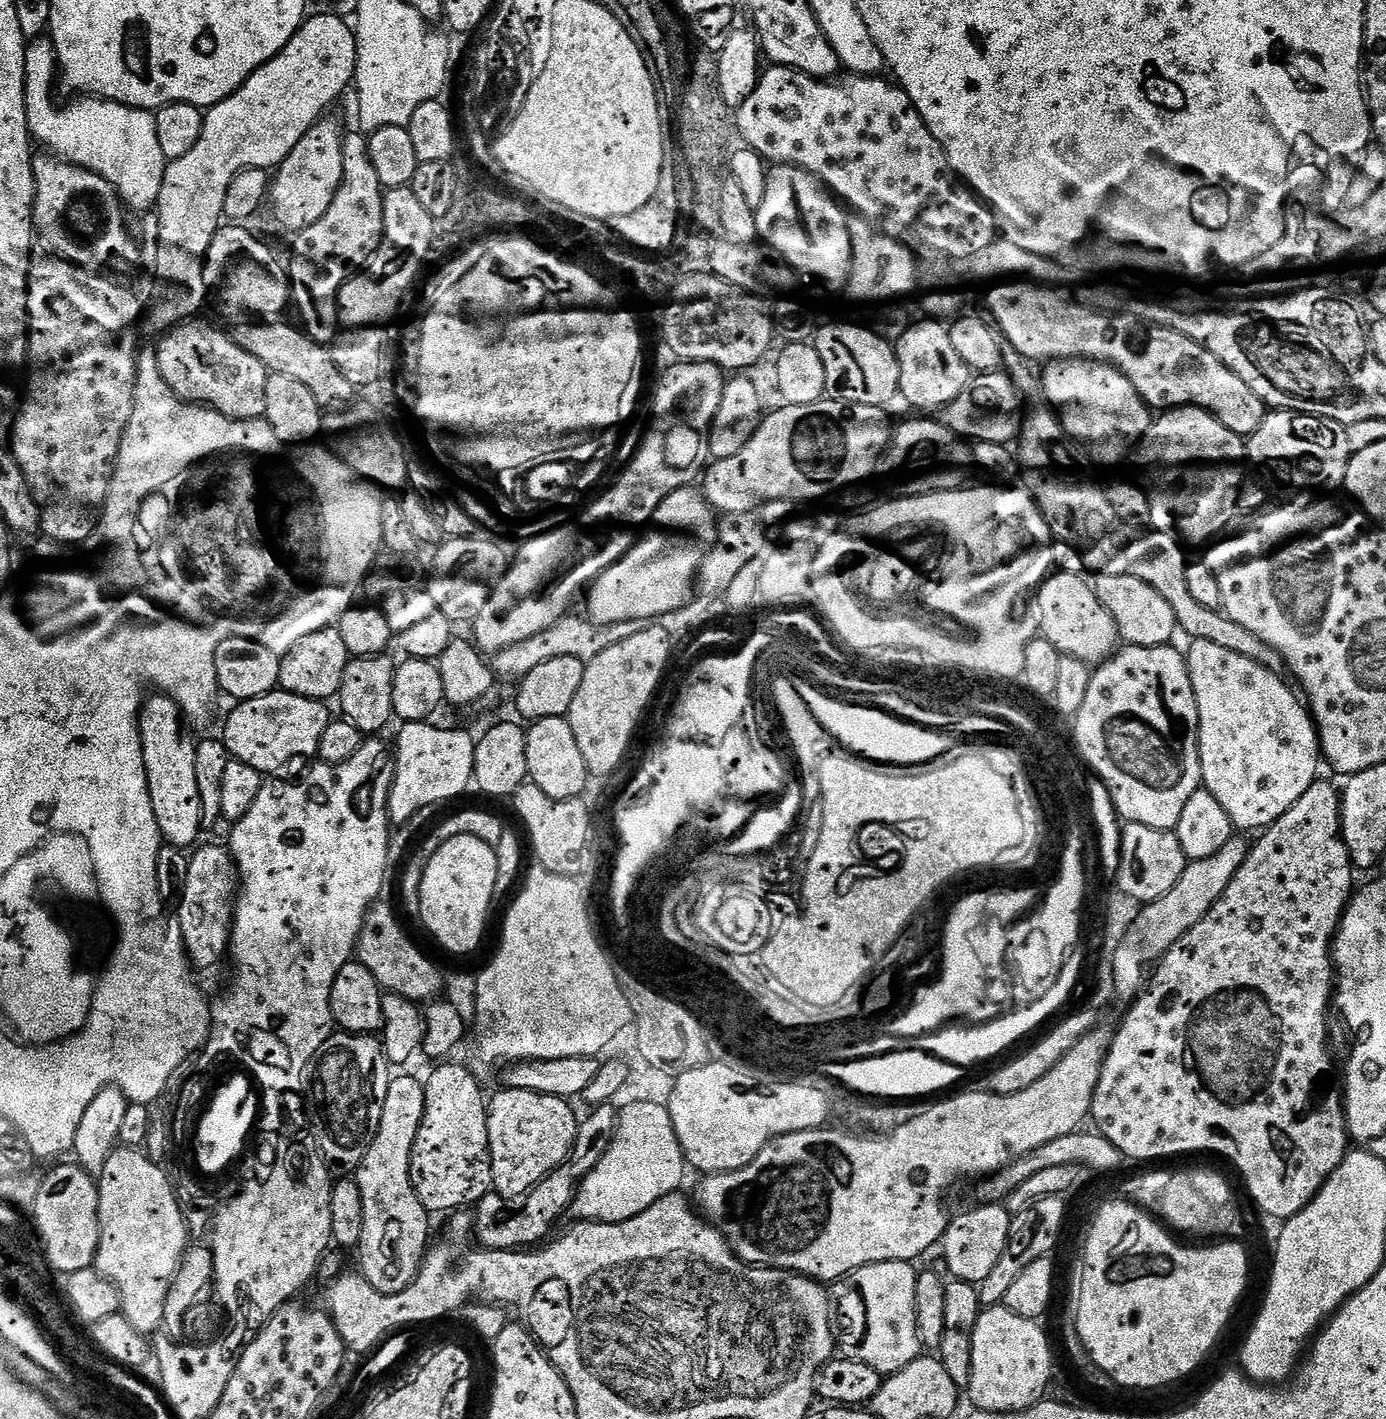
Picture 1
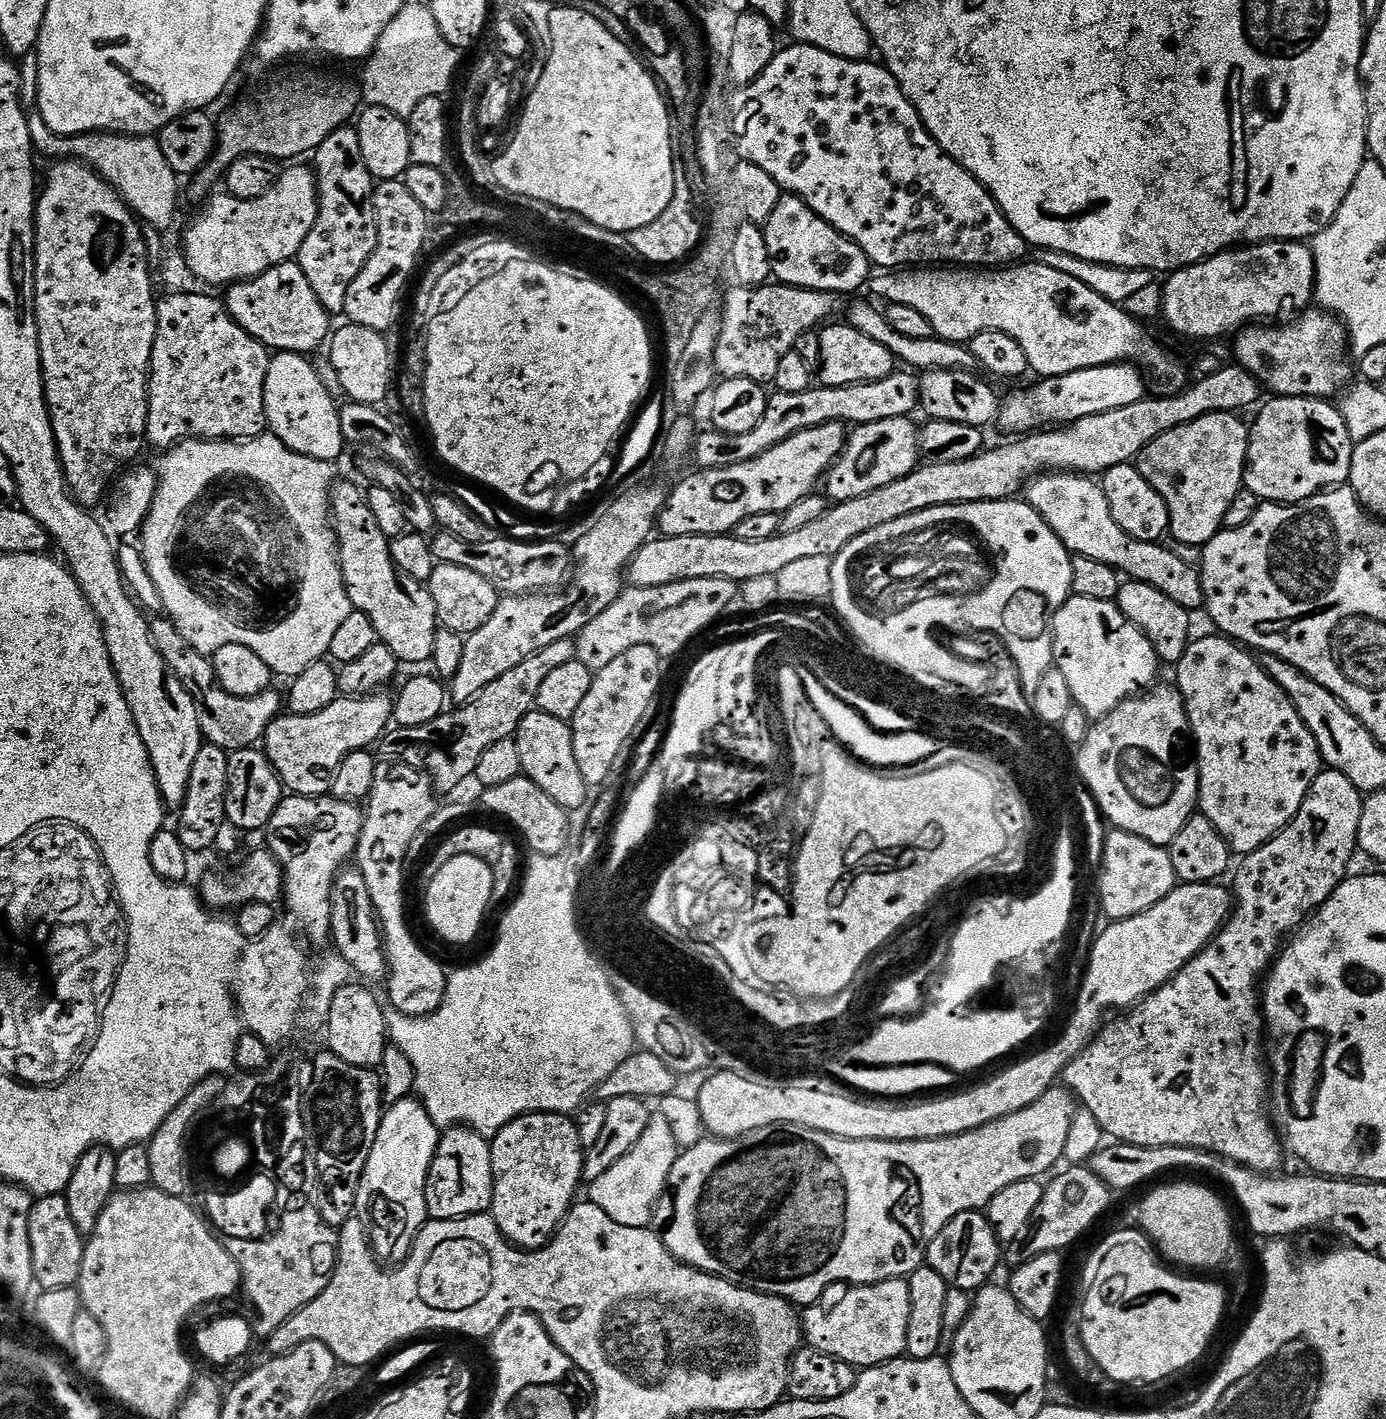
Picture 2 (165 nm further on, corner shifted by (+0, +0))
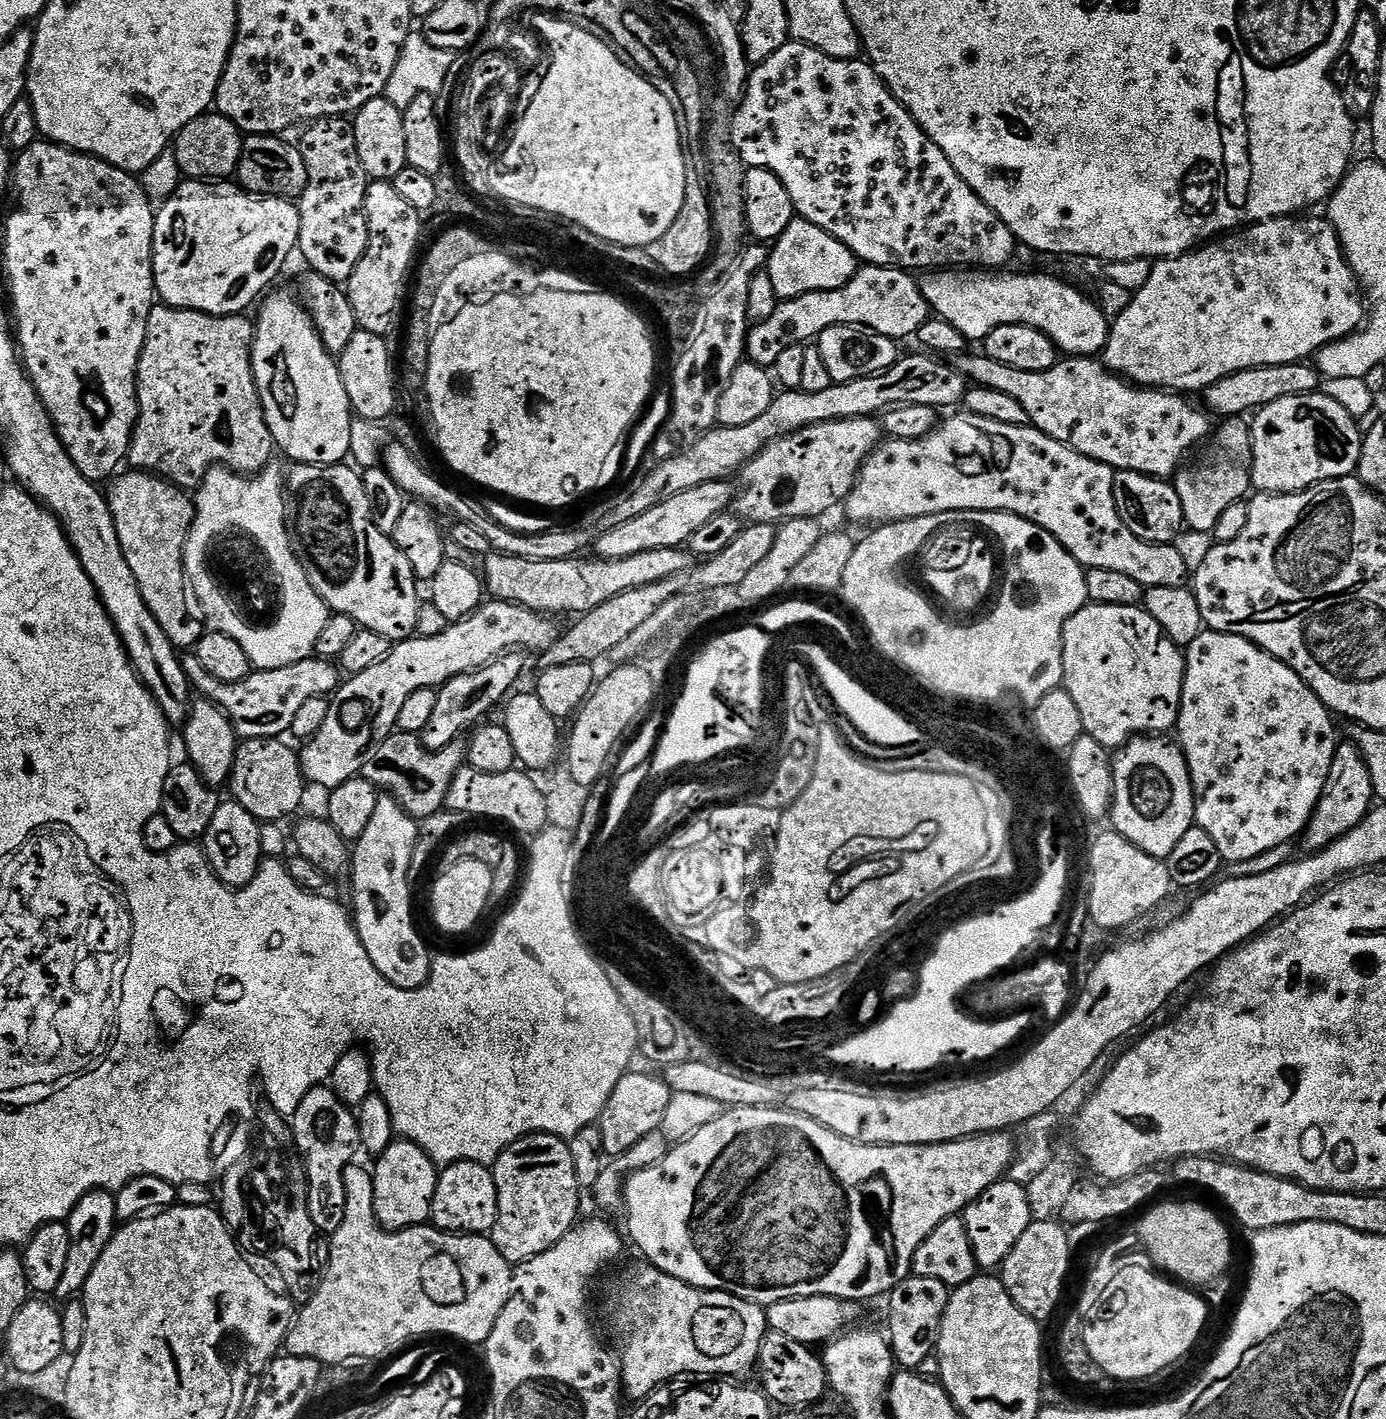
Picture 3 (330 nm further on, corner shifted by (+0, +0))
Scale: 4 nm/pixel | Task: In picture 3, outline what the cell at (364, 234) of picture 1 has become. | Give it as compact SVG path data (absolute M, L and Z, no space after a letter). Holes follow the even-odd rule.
M327 116L324 120L318 120L309 123L303 129L304 137L298 140L298 147L302 158L306 162L306 190L298 198L298 207L300 210L300 243L298 245L299 255L304 255L304 260L309 265L311 271L316 272L322 278L333 280L335 284L343 285L350 278L350 274L354 274L354 266L358 266L358 262L362 262L362 258L366 254L366 246L368 245L368 225L370 221L366 218L366 210L364 203L366 202L366 190L370 183L366 170L362 166L362 158L358 158L358 142L356 141L356 125L351 119L341 118L339 116Z

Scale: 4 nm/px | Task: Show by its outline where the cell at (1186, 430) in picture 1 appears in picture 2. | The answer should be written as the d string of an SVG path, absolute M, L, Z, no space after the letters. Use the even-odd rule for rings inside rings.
M1215 412L1186 426L1166 430L1142 449L1138 467L1142 478L1162 494L1170 514L1171 539L1175 542L1205 545L1224 528L1226 509L1234 494L1244 487L1244 470L1248 462L1250 428L1231 412Z

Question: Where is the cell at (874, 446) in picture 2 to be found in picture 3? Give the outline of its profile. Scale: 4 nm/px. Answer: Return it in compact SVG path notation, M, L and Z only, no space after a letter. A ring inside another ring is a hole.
M859 416L853 420L831 420L815 424L782 436L765 446L739 473L738 480L744 485L734 496L734 511L748 524L775 524L780 526L787 520L823 518L832 507L843 505L852 493L852 487L860 476L865 460L882 443L882 424L879 419Z

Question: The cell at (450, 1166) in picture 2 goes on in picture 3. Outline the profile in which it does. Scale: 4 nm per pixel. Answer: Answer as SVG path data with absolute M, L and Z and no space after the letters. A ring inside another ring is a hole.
M459 1160L437 1175L432 1199L431 1223L444 1232L457 1234L491 1233L498 1214L498 1190L489 1165Z

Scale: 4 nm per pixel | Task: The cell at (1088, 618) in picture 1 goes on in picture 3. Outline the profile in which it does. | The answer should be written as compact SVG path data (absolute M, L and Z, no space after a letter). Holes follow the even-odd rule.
M1087 603L1074 614L1064 627L1063 688L1074 698L1078 714L1082 714L1085 733L1094 742L1102 742L1109 750L1119 750L1135 736L1145 734L1168 734L1176 726L1182 702L1184 681L1184 652L1150 618L1142 606L1106 606Z

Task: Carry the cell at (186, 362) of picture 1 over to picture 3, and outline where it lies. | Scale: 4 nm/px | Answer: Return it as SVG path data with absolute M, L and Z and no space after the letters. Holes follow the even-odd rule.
M158 302L152 307L148 316L148 333L144 349L140 355L140 365L136 371L136 401L140 403L140 416L136 419L136 430L132 434L132 445L128 448L127 463L133 469L153 473L171 481L183 490L195 490L204 482L204 475L214 467L223 466L241 474L255 474L263 472L273 463L272 452L274 445L270 426L264 417L264 407L260 401L260 391L256 388L256 379L252 373L252 337L254 324L247 315L239 316L211 316L195 312L189 308L172 308L170 305Z

